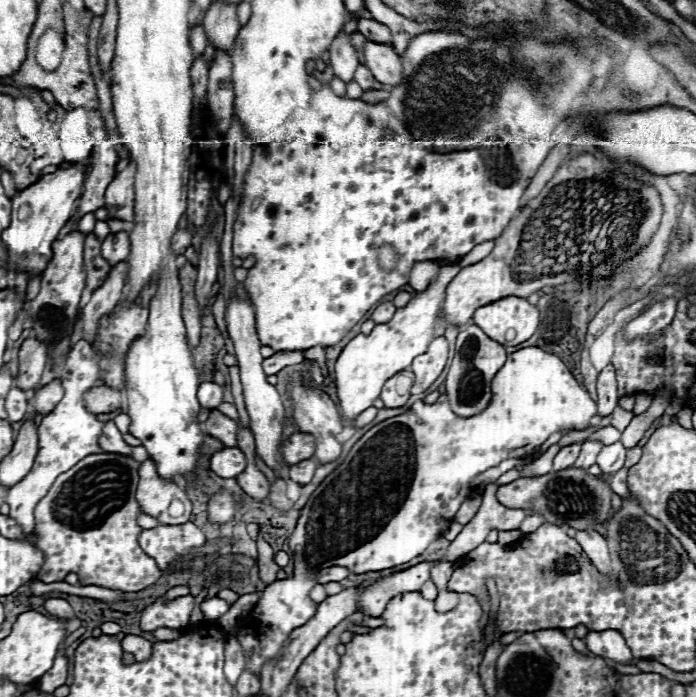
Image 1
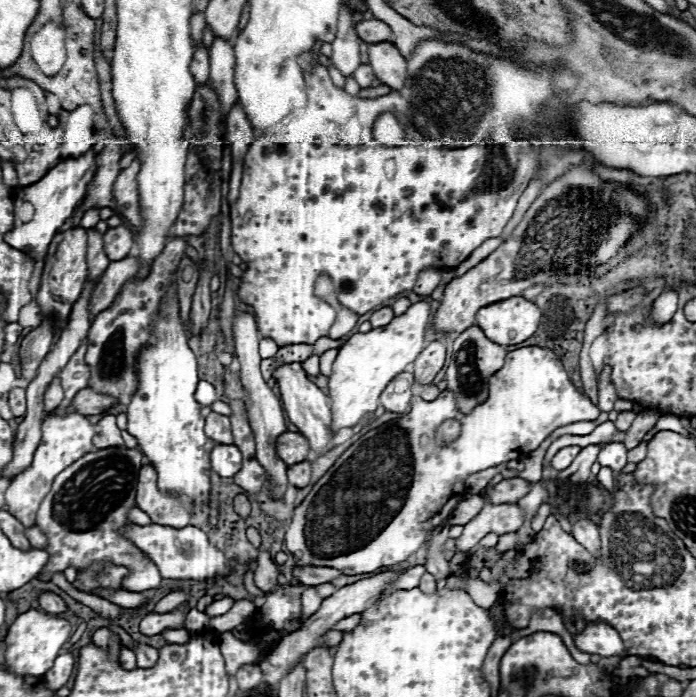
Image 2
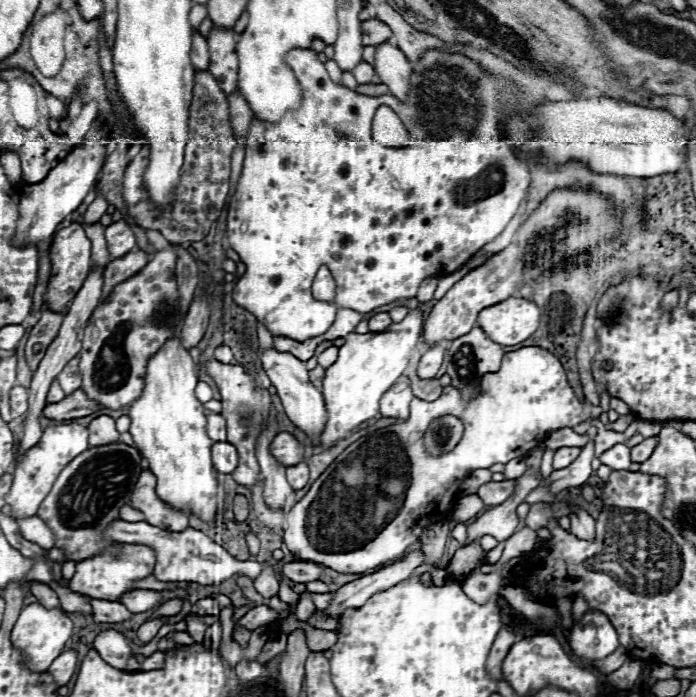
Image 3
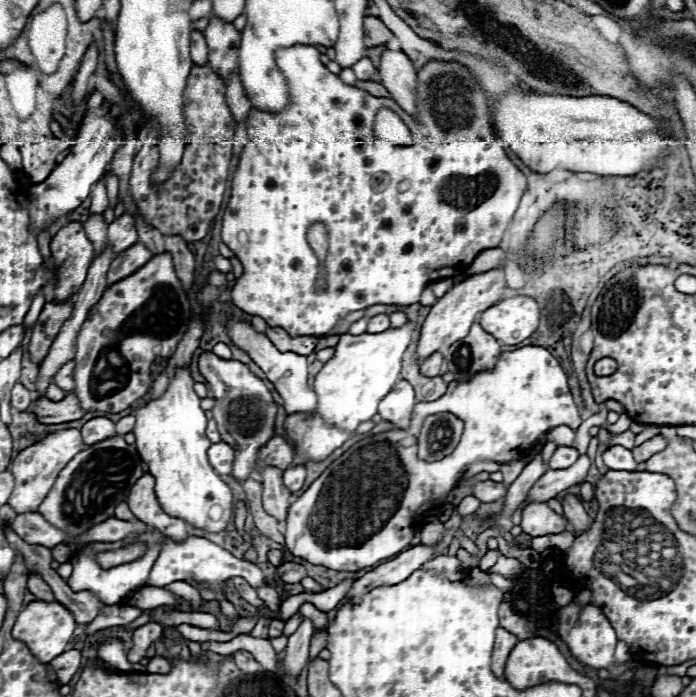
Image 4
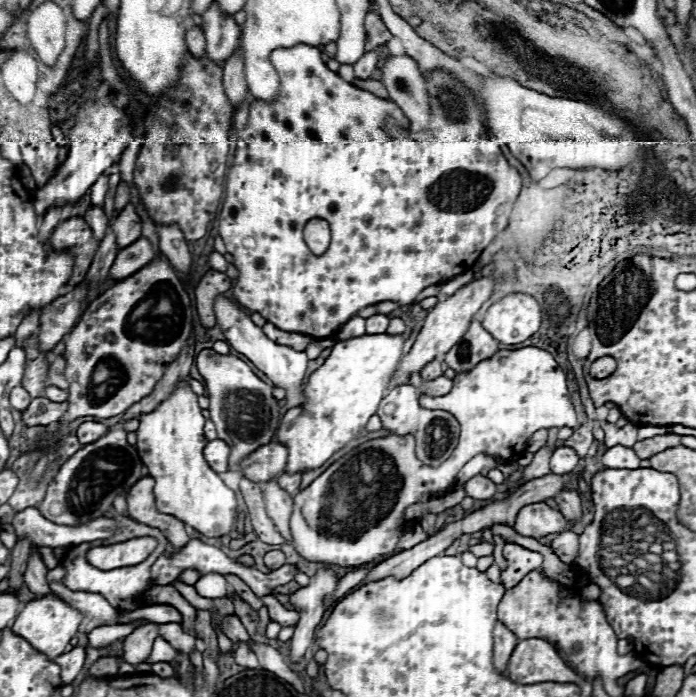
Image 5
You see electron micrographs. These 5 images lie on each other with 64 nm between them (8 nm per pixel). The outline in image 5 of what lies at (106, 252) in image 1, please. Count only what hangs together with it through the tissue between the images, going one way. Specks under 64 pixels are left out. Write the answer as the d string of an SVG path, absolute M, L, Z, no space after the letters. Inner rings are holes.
M128 204L120 212L120 216L118 216L116 224L114 224L114 234L118 238L120 248L130 246L132 242L136 242L142 236L142 222L140 222L140 216L136 214L134 204Z

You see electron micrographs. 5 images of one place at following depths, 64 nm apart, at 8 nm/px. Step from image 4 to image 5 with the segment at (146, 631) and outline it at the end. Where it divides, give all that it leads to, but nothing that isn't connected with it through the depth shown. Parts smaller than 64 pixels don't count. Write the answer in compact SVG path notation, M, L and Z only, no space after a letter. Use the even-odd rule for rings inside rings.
M146 624L146 626L140 626L136 628L130 636L124 638L124 654L122 658L128 662L128 664L142 664L150 658L150 652L152 652L152 642L156 640L158 636L158 628L156 624Z

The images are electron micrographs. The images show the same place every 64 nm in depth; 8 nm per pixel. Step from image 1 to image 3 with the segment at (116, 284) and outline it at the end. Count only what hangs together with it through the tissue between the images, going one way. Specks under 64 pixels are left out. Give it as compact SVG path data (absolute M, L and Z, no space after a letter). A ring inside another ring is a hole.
M132 250L130 254L124 254L122 258L114 258L106 264L104 268L104 288L102 288L102 302L110 296L110 292L114 290L116 284L124 282L126 278L134 276L138 270L142 270L150 260L150 254L146 254L144 250Z

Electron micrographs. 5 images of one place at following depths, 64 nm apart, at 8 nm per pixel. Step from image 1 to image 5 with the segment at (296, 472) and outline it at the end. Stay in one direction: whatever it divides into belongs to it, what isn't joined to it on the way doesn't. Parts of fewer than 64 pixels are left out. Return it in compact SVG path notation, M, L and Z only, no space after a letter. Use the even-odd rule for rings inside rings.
M280 474L278 476L278 486L282 490L286 490L288 494L296 494L298 492L298 486L300 486L300 480L302 480L302 474Z

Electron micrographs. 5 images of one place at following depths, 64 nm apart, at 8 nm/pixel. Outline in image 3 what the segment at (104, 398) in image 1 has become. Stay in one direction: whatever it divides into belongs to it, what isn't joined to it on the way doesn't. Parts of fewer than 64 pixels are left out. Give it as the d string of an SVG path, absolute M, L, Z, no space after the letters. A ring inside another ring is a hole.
M76 390L74 394L66 396L62 402L46 404L42 414L50 420L74 420L74 418L88 416L90 412L96 412L98 408L100 408L98 402L88 400L82 390Z

